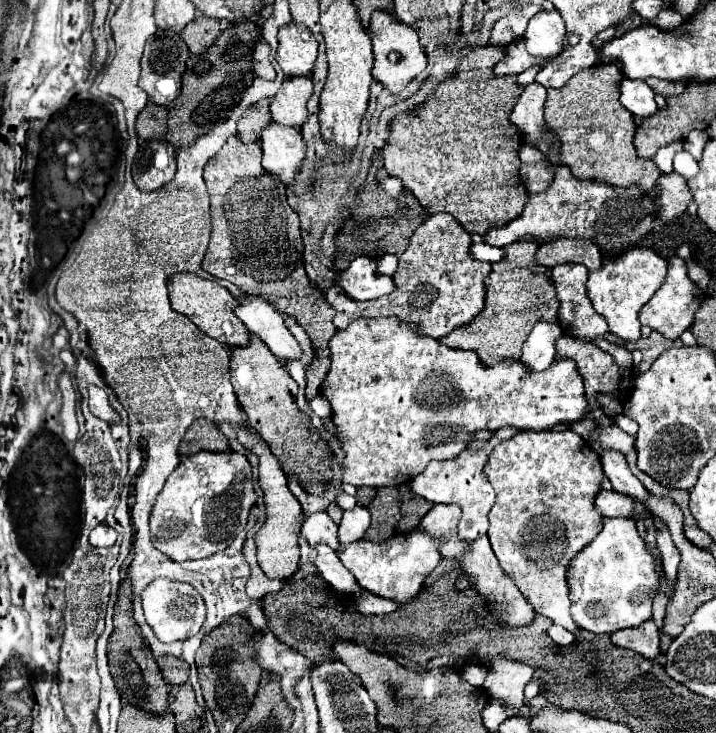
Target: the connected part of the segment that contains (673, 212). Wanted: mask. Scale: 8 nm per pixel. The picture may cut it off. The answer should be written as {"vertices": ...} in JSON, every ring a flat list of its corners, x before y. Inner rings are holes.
{"vertices":[[675,171,657,179,657,191,661,205,659,219,665,223,671,223,675,217,679,217,691,201,691,191,685,179]]}

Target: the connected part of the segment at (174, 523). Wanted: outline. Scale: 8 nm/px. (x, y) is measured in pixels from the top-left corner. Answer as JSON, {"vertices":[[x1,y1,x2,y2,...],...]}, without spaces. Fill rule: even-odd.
{"vertices":[[203,451,203,453,187,455,181,459,177,469,169,475,153,507,153,515,151,515,153,545,165,555,169,555,173,561,209,557,217,551,223,551,227,545,231,545,233,537,247,527,247,519,255,503,257,503,257,493,253,489,251,463,245,455,235,451,223,451,223,453]]}

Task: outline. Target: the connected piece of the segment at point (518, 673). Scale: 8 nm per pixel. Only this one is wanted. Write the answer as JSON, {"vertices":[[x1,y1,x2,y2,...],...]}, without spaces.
{"vertices":[[499,657,491,661,489,675,483,687,489,691,491,697,503,701,507,709,521,709,523,689,531,681,531,677,533,669,529,665]]}

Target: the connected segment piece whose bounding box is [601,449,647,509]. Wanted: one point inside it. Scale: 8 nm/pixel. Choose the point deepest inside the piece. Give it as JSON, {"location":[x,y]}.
{"location":[615,466]}

